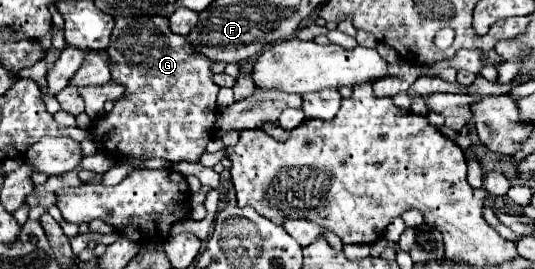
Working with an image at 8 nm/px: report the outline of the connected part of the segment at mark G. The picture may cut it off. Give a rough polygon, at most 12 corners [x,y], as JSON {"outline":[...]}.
{"outline":[[162,16],[118,18],[112,158],[200,162],[214,60]]}

